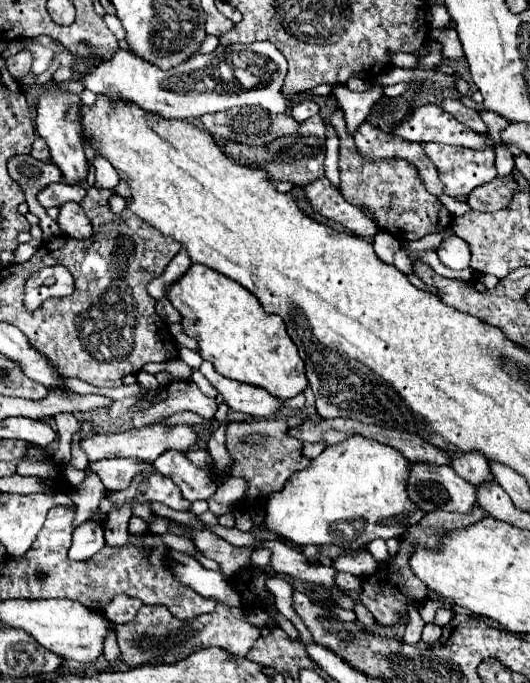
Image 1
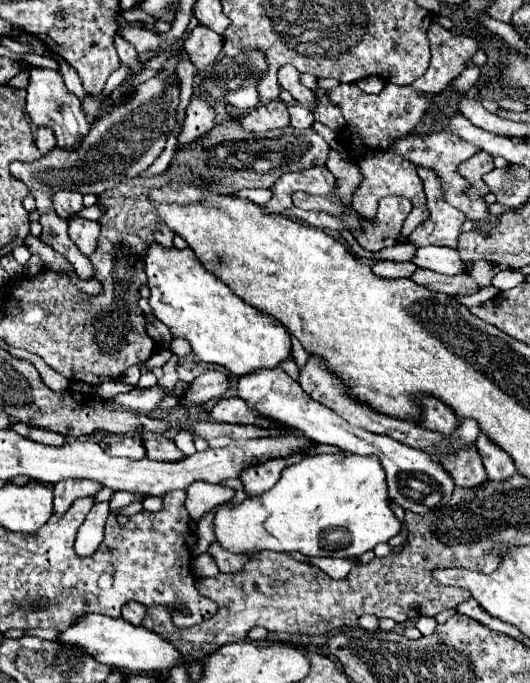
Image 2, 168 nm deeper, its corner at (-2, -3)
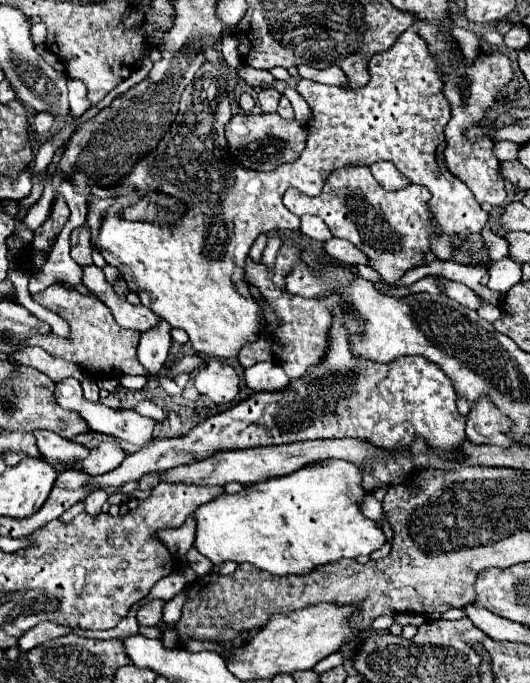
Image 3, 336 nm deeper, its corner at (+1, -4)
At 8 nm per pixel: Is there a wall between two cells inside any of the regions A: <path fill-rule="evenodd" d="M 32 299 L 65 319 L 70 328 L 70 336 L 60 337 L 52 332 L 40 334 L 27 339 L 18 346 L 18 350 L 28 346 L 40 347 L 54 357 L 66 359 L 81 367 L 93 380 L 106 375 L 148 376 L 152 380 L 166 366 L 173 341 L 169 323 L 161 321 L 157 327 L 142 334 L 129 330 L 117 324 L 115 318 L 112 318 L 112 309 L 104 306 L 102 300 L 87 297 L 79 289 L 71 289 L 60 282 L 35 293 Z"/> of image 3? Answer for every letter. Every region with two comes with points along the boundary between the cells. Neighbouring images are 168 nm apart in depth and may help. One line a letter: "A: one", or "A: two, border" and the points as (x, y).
A: two, border (142, 334), (136, 345), (136, 359), (148, 375)

